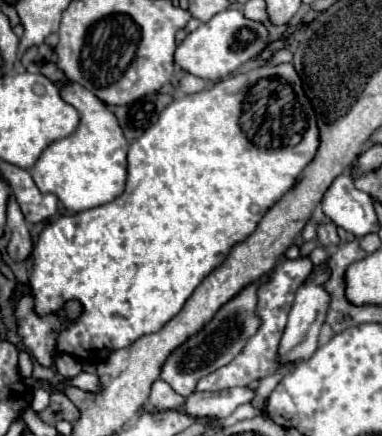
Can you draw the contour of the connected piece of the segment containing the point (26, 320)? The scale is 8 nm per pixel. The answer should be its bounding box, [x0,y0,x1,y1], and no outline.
[18,295,80,367]

